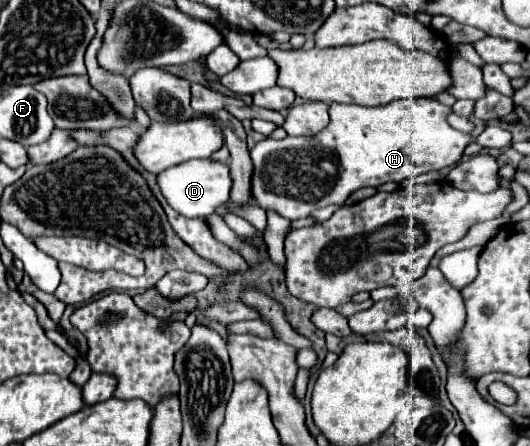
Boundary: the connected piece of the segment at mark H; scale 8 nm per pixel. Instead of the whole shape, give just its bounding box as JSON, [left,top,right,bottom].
[252,98,512,220]

